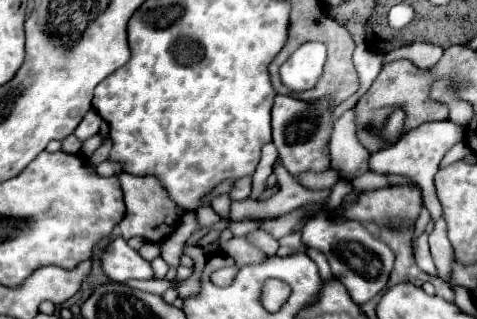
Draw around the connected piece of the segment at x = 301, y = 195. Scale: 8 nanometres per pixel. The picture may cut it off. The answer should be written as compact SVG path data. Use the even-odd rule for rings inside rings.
M280 164L274 166L274 174L278 174L278 192L268 200L242 200L232 201L230 217L233 220L241 220L247 216L268 217L280 216L289 213L305 204L325 203L331 189L310 190L296 182L294 176L286 172L286 168Z

